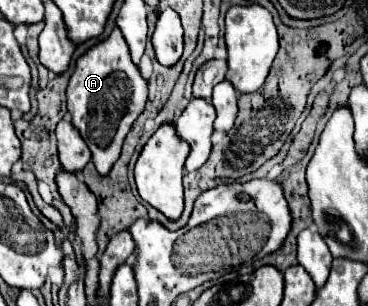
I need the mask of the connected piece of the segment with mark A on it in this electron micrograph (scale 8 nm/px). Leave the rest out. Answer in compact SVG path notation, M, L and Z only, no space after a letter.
M113 27L111 35L105 41L95 43L77 59L75 71L67 85L67 107L71 121L91 149L93 163L101 175L109 173L109 169L117 161L125 135L147 103L147 93L149 83L133 63L129 45L123 39L119 27Z

